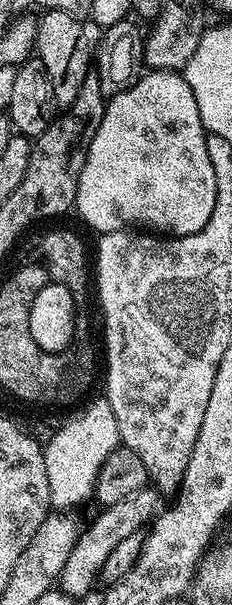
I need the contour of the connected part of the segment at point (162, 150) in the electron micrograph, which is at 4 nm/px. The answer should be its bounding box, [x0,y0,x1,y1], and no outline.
[74,70,216,238]

